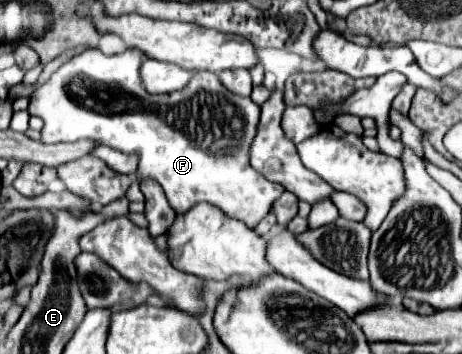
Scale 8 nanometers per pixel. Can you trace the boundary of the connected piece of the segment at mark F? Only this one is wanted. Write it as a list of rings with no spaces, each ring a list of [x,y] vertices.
[[[86,49],[84,53],[68,59],[30,97],[28,113],[44,121],[42,141],[62,143],[90,139],[96,145],[108,145],[120,153],[138,155],[136,177],[142,181],[150,179],[158,183],[176,215],[184,215],[198,203],[210,203],[224,215],[254,227],[262,217],[270,213],[274,199],[284,193],[284,187],[268,183],[268,179],[256,175],[248,163],[248,149],[254,139],[260,107],[254,105],[250,97],[230,95],[230,91],[218,83],[218,77],[210,75],[208,71],[194,73],[192,81],[180,93],[150,95],[142,85],[140,65],[142,51],[138,49],[126,49],[122,55],[104,55],[100,49]]]

